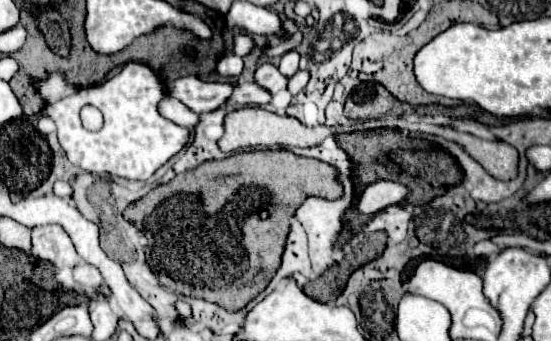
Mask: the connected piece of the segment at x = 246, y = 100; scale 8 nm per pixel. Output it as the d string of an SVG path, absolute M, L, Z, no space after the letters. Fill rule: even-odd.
M252 78L252 80L242 80L242 84L236 84L230 100L242 106L264 106L272 100L272 94L268 90L262 90L262 86L258 86L258 82L254 82Z

